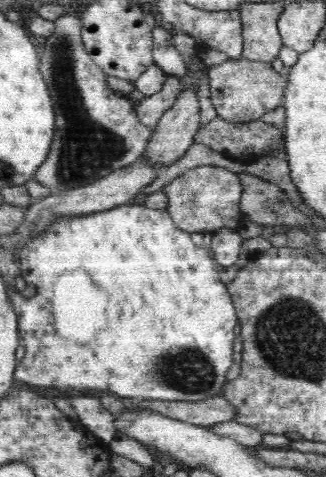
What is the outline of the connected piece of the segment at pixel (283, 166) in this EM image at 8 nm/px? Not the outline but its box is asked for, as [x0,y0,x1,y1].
[243,156,303,203]

